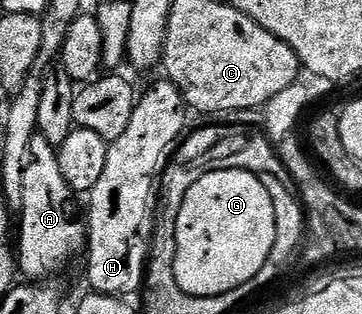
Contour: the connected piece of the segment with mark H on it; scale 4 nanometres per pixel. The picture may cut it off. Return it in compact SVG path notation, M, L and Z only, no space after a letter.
M170 79L162 80L144 93L142 90L135 102L133 119L129 119L129 127L125 127L125 135L108 144L105 171L101 171L101 179L97 179L89 194L91 210L85 213L88 227L85 262L87 281L96 293L126 298L127 293L138 294L143 287L153 240L151 196L154 193L156 196L157 178L168 164L173 146L185 133L183 93Z

